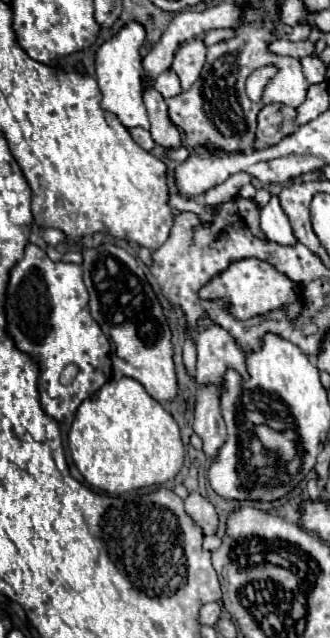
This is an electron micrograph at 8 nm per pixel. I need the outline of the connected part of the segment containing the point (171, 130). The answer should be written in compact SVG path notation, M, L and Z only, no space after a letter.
M143 76L145 84L147 84L147 90L143 90L143 100L145 100L145 106L147 106L147 112L149 112L149 122L151 122L151 136L153 140L163 146L163 148L181 148L181 140L183 140L183 134L181 130L171 122L169 118L169 112L167 112L167 104L165 104L165 98L149 84L149 80Z

